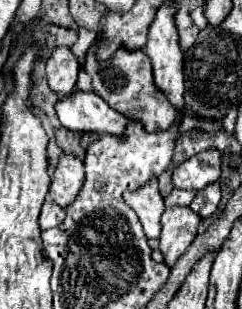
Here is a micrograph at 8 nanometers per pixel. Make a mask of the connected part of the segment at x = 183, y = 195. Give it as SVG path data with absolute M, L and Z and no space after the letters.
M218 148L194 154L190 160L182 162L174 170L172 182L176 188L170 192L168 198L164 198L166 206L190 206L196 194L194 190L202 190L208 184L218 182L220 174L222 174L222 152Z

